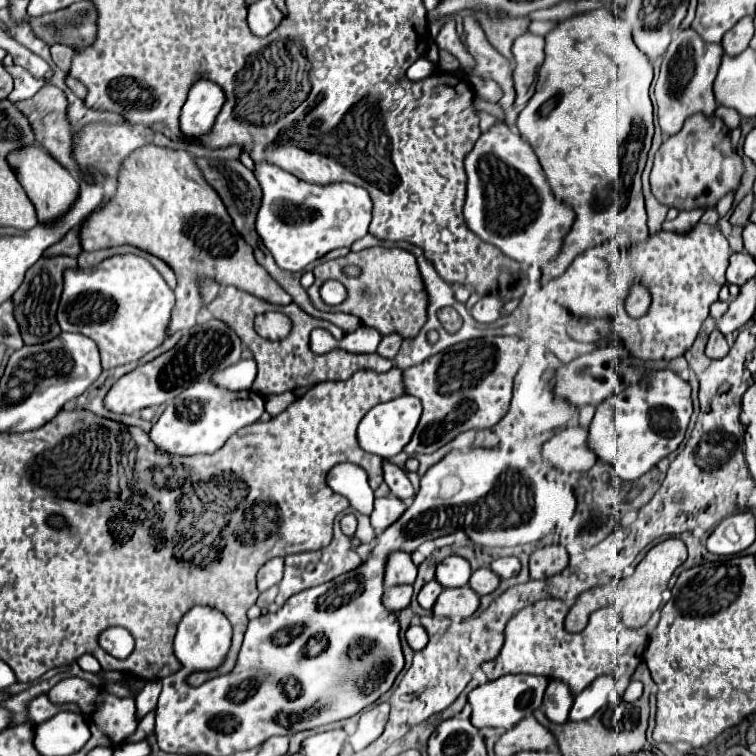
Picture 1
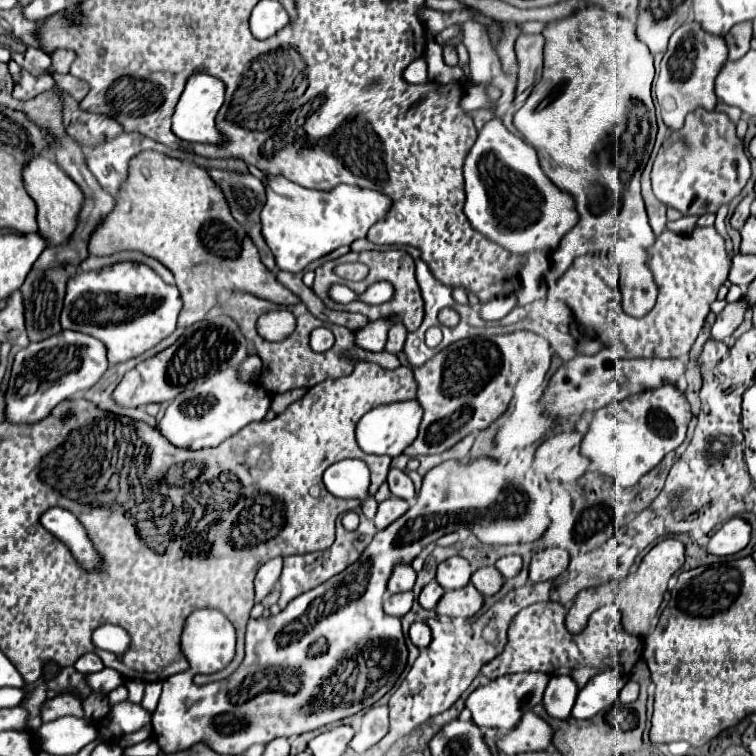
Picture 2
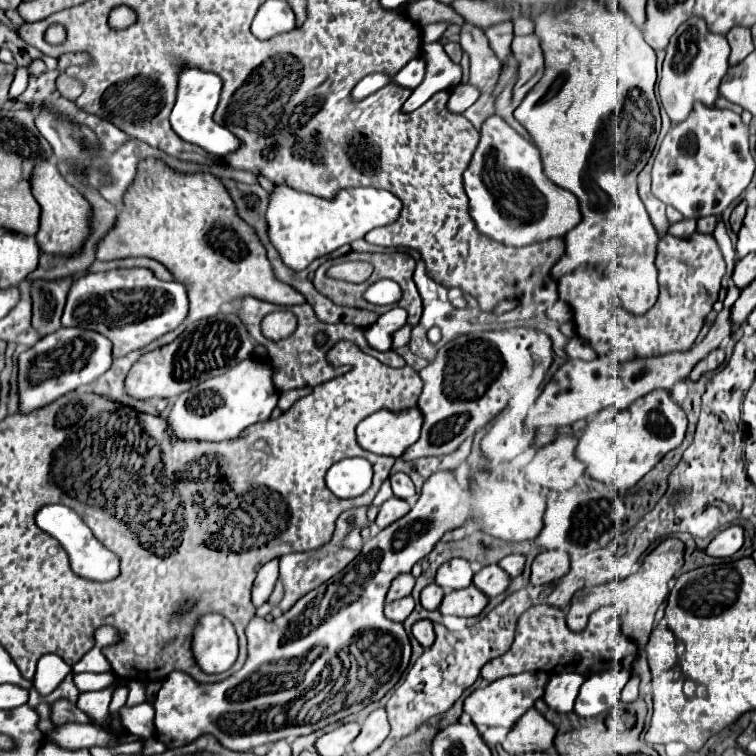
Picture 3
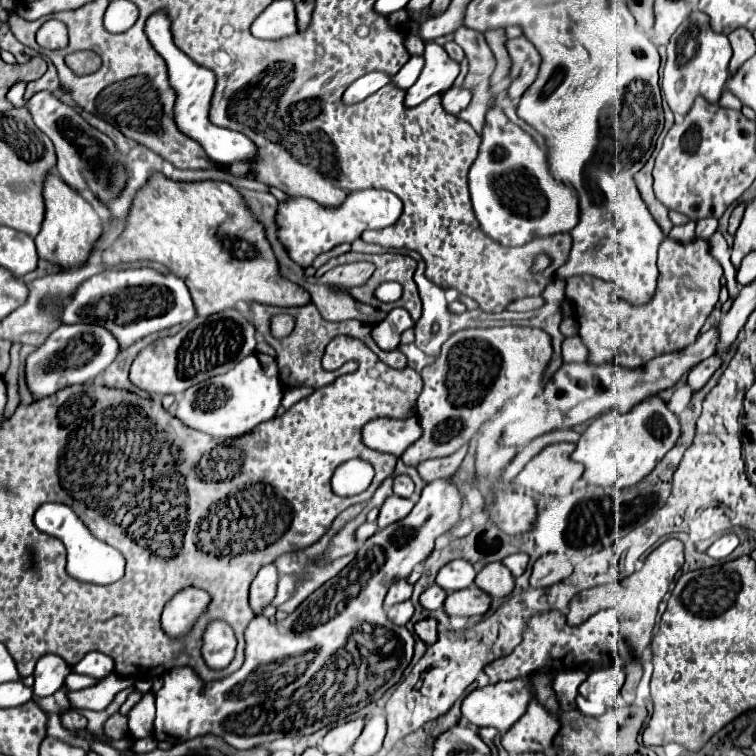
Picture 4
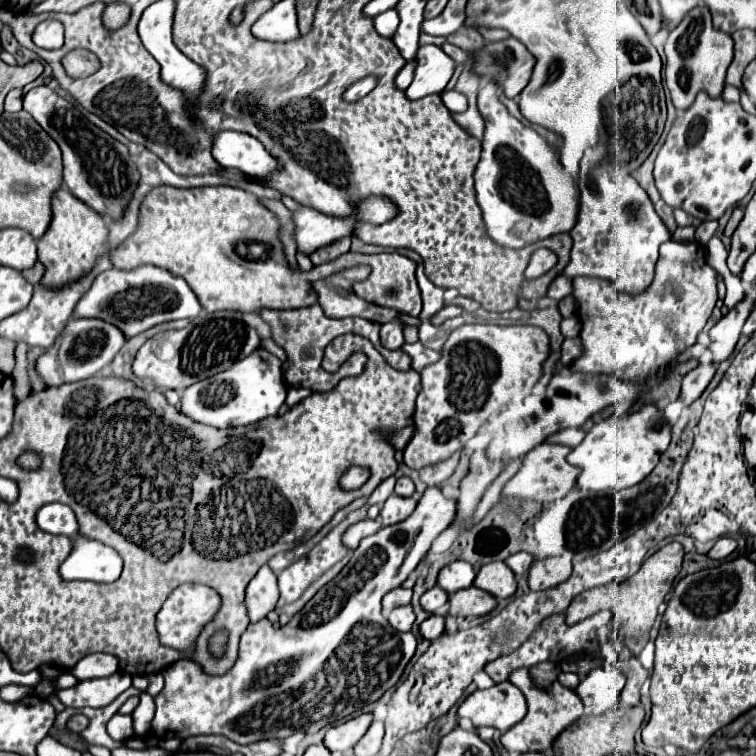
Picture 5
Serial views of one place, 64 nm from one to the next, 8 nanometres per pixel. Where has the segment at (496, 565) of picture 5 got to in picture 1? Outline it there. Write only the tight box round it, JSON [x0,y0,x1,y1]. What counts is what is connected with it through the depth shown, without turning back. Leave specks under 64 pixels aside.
[468,568,500,596]

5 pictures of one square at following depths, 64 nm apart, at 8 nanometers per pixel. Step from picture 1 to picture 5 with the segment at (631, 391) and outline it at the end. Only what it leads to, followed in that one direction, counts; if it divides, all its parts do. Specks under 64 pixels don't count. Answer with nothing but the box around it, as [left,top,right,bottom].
[568,404,672,490]

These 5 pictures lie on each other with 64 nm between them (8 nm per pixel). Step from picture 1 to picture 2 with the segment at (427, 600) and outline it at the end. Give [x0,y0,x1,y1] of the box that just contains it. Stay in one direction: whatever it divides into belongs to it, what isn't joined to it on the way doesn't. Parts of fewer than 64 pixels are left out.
[418,580,444,610]

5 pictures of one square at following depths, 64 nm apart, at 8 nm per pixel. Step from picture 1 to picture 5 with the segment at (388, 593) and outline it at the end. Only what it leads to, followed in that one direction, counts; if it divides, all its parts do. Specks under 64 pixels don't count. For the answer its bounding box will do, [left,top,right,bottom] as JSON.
[388,604,416,632]

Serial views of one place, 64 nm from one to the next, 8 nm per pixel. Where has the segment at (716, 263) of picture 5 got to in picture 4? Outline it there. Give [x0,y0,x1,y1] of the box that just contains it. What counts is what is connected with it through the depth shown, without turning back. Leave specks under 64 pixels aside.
[710,232,730,266]

